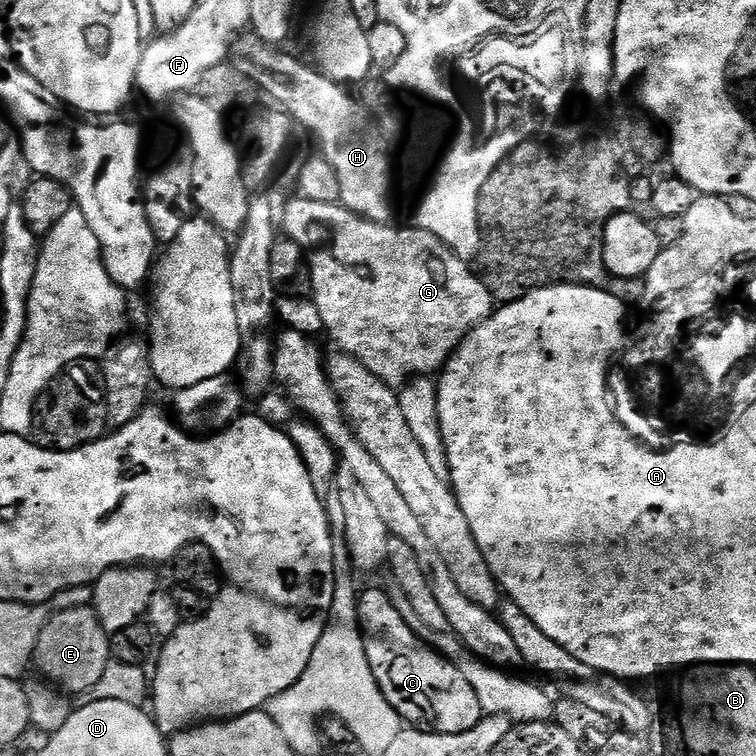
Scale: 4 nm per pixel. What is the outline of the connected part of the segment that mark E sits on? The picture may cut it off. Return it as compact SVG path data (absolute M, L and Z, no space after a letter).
M73 606L64 608L60 612L53 612L52 617L46 622L42 634L36 643L34 657L35 667L40 667L40 672L45 681L51 682L65 694L72 692L91 693L103 681L109 664L113 663L112 641L109 632L102 626L102 622L95 607Z

